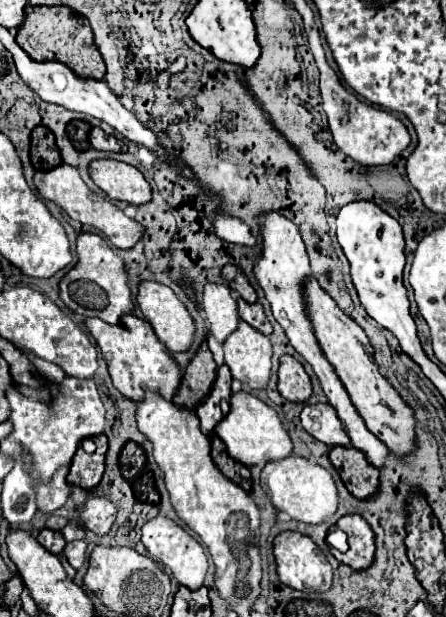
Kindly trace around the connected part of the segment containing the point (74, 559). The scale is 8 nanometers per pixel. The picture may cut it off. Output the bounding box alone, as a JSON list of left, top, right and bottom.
[63,539,87,569]

